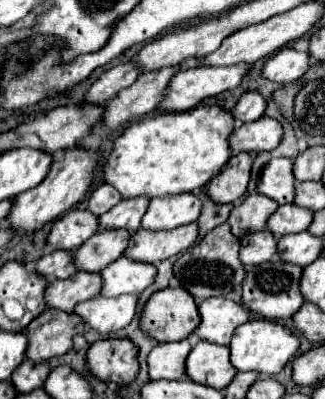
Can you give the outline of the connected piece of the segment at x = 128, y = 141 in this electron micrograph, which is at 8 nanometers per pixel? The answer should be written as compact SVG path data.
M197 105L183 113L159 113L131 123L117 137L105 163L105 181L115 185L123 199L147 195L163 197L205 187L229 161L229 137L235 117L219 105Z

